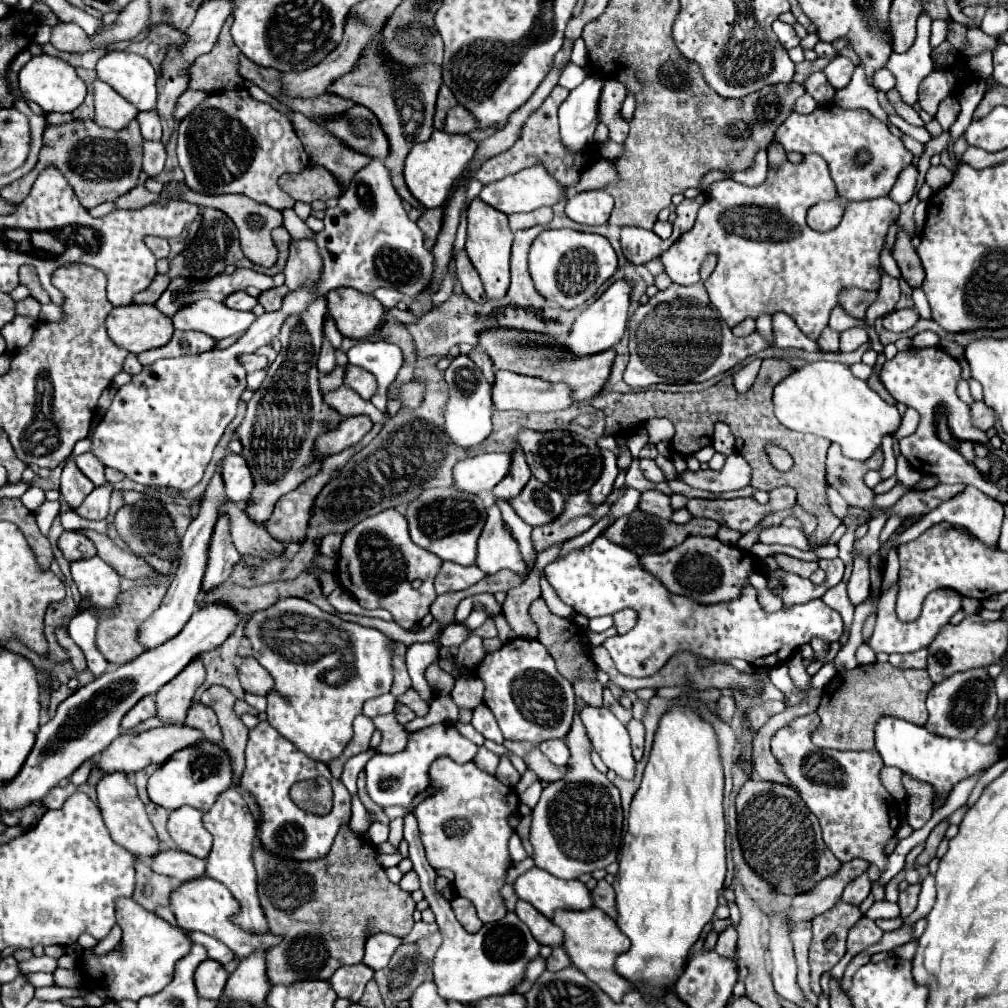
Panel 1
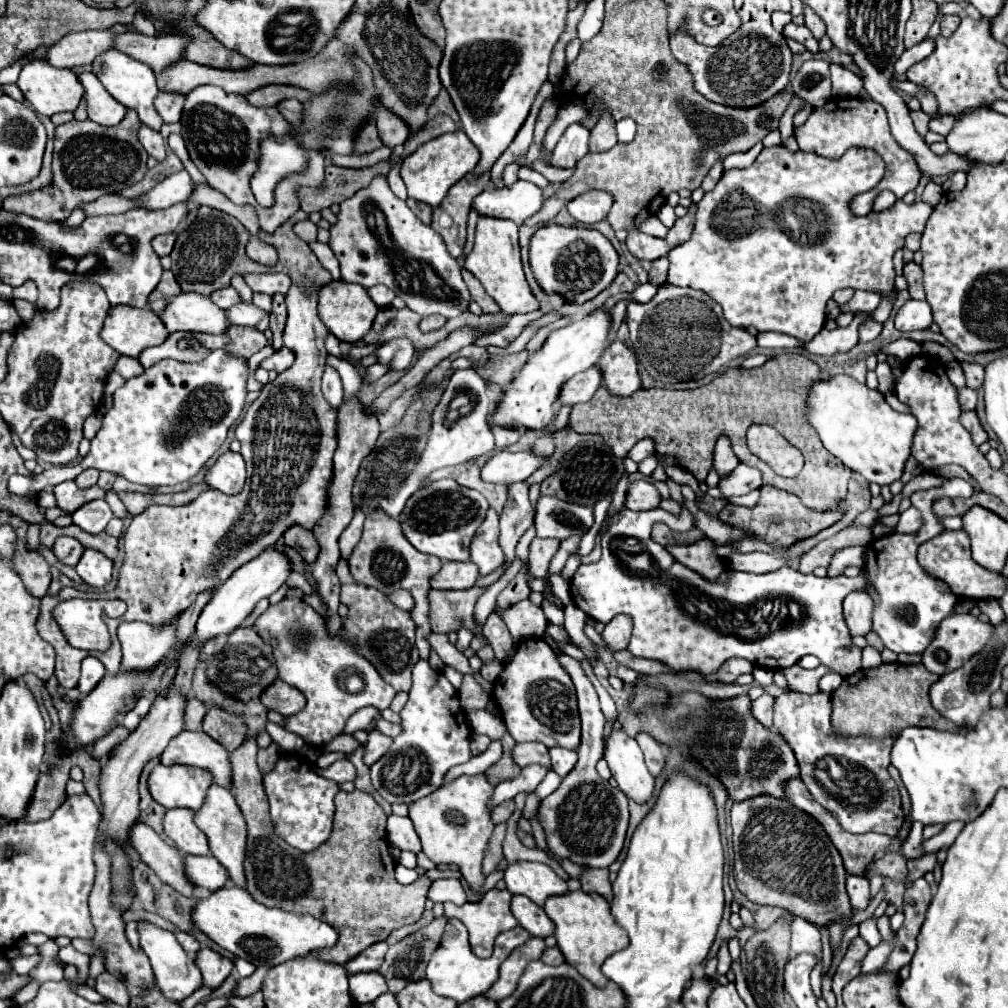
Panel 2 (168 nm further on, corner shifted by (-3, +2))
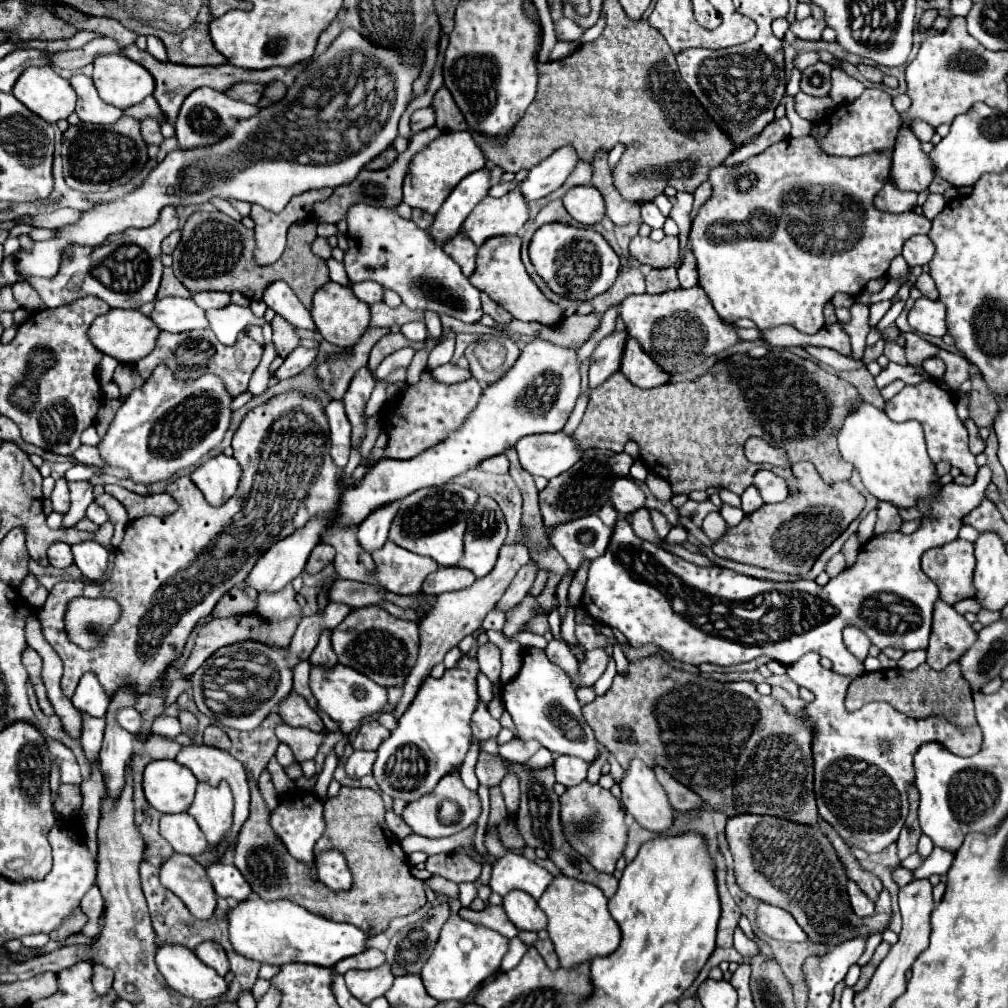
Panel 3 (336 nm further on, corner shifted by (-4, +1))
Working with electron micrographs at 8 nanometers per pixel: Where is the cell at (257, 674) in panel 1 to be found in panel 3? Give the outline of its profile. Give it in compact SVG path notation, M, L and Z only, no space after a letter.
M291 691L287 699L283 699L283 703L279 705L279 715L291 727L307 727L311 731L323 731L323 721L317 715L317 711L309 705L305 697L301 697L295 691Z

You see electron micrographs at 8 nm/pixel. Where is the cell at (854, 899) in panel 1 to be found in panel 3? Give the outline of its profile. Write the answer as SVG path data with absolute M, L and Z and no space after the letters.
M849 881L847 885L847 891L849 891L849 901L851 901L851 907L853 911L859 915L859 917L867 917L867 915L873 915L873 901L859 889L857 883Z

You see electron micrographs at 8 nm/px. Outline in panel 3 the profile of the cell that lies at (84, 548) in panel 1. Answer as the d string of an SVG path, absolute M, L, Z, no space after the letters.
M53 543L49 547L49 563L53 567L69 567L73 563L71 545L67 545L67 543Z

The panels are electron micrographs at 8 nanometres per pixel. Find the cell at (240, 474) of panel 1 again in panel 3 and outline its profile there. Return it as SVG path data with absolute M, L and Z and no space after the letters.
M217 455L191 473L191 481L203 491L211 505L223 505L235 495L241 479L241 465L235 457Z

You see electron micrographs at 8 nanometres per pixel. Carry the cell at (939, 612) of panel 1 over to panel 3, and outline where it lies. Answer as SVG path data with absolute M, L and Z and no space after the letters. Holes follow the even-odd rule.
M983 465L973 485L965 487L965 485L949 483L941 487L937 497L919 499L917 509L921 509L923 517L921 517L921 527L915 533L905 535L897 531L897 533L881 533L881 535L871 537L861 547L859 557L855 565L851 567L851 571L839 573L825 587L809 579L769 581L769 579L757 579L751 575L741 575L741 573L735 573L731 569L721 569L721 567L697 567L665 551L661 545L655 545L637 537L629 517L621 515L613 527L613 535L609 539L607 551L601 557L593 559L589 567L585 593L581 597L581 609L585 605L585 611L591 615L593 621L619 629L627 637L631 647L643 647L651 643L651 645L661 647L663 651L667 651L673 659L681 663L739 665L739 663L757 659L761 655L767 655L779 661L781 665L791 665L805 653L813 651L813 653L819 653L821 657L831 659L833 673L859 677L863 671L863 663L859 663L857 657L849 653L847 647L843 645L843 637L841 637L843 627L847 623L859 625L859 629L881 651L887 647L901 649L901 651L925 649L929 643L929 635L931 635L933 607L939 601L939 589L921 571L921 565L919 565L921 555L927 549L939 547L957 537L959 527L961 527L961 517L983 501L983 493L989 483L991 483L991 467ZM773 593L775 593L775 613L773 613L775 625L771 623L771 617L767 615L773 609Z

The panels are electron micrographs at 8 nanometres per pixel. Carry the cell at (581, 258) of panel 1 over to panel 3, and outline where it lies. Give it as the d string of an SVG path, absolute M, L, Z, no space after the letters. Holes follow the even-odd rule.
M547 223L547 225L539 227L529 243L529 257L531 257L535 271L549 285L549 289L563 297L569 297L571 289L579 287L579 283L583 281L585 285L581 287L579 297L583 301L589 301L589 299L597 297L599 293L607 291L619 275L617 253L611 249L611 245L603 239L601 233L587 229L587 227L571 227L571 225L563 225L563 223ZM575 241L587 241L589 251L571 249Z

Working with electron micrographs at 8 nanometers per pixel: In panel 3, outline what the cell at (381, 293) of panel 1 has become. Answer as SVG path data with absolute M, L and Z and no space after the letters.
M375 281L355 283L355 285L351 285L351 287L353 287L353 293L355 293L361 301L365 301L365 303L369 303L369 305L383 301L383 287L381 287L379 283L375 283Z

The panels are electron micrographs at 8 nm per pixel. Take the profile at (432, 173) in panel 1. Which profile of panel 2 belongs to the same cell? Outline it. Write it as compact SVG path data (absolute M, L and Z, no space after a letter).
M462 130L456 132L448 132L442 134L426 144L422 144L414 154L410 154L400 168L400 176L408 188L408 198L414 198L418 202L426 202L432 208L436 208L442 198L448 194L448 190L462 180L468 172L474 170L474 166L478 164L478 148L474 144L470 144L470 138L466 138L466 134L462 134Z

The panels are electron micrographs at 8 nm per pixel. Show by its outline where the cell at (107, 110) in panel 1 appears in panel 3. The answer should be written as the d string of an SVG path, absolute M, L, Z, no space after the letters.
M75 75L69 81L71 81L71 87L77 93L77 109L75 109L75 113L79 115L81 121L107 125L107 123L115 123L123 115L121 109L117 109L113 105L107 105L99 97L97 87L95 87L95 83L93 83L91 77L87 77L87 75Z

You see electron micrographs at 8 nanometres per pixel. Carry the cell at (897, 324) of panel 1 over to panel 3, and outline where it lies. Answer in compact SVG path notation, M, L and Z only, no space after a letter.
M919 297L915 305L909 309L909 325L919 335L933 335L943 337L947 333L945 329L945 307L939 301L929 301L925 297Z

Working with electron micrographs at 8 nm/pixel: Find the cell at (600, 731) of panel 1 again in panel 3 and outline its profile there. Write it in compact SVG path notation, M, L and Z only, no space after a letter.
M633 757L629 761L619 787L627 813L631 813L641 827L661 833L671 825L673 807L651 767L647 767L641 759Z

